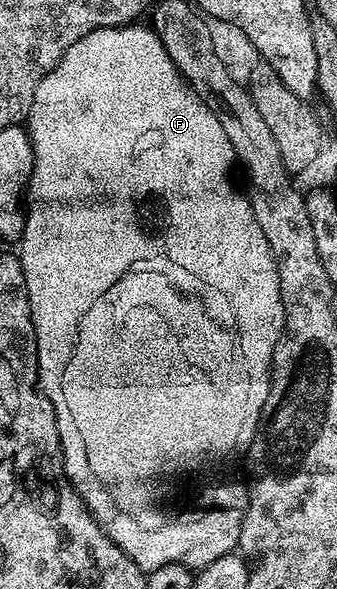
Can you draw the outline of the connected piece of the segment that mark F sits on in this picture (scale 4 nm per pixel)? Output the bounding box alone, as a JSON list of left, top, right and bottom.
[20,22,286,572]

